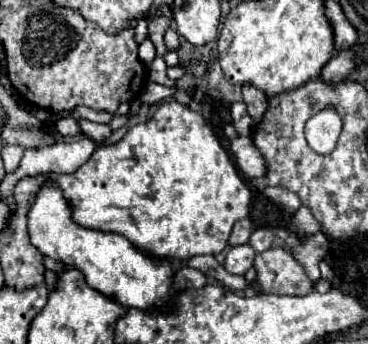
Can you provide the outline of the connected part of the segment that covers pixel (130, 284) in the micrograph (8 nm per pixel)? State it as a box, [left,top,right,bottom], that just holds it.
[27,180,173,310]

